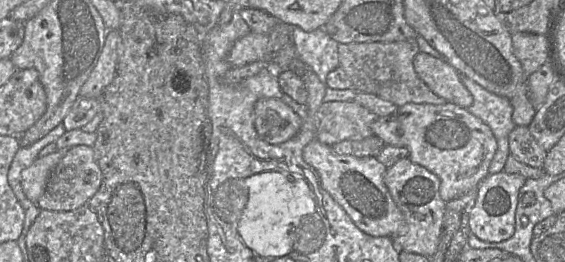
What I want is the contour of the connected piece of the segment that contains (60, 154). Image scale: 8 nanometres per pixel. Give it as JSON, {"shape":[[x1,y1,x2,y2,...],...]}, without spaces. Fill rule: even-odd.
{"shape":[[57,150,47,156,38,157,29,167,22,171,22,189,30,201,37,204,39,197,45,190,52,170,64,157,67,150]]}

